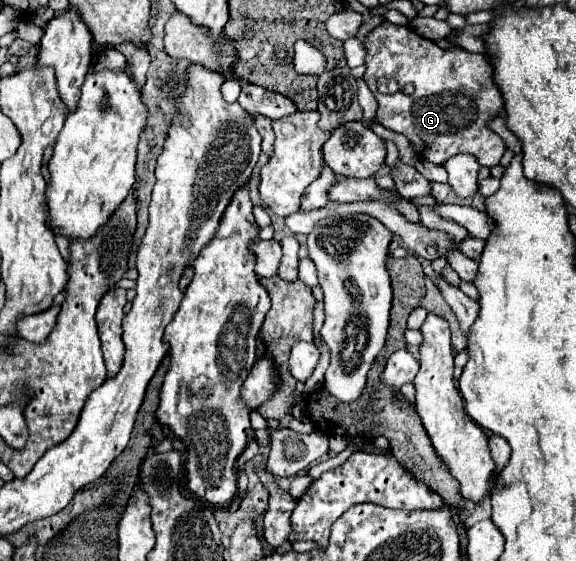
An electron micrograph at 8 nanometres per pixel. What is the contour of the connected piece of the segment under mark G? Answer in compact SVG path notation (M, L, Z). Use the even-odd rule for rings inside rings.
M383 21L375 31L369 33L369 37L365 39L365 47L367 47L365 67L367 67L367 71L365 71L363 79L379 103L375 119L383 127L405 135L413 147L413 151L423 161L443 165L447 159L451 159L457 153L469 153L477 159L479 165L493 167L499 163L499 159L503 157L503 151L505 151L503 139L489 129L489 121L493 121L505 107L503 95L501 95L499 87L495 85L493 65L487 61L485 53L471 53L471 51L465 51L463 47L459 47L455 43L453 33L449 35L449 41L453 47L441 49L433 41L415 33L411 27L393 25L387 21ZM381 77L395 77L397 85L399 85L397 93L381 95L377 89Z

